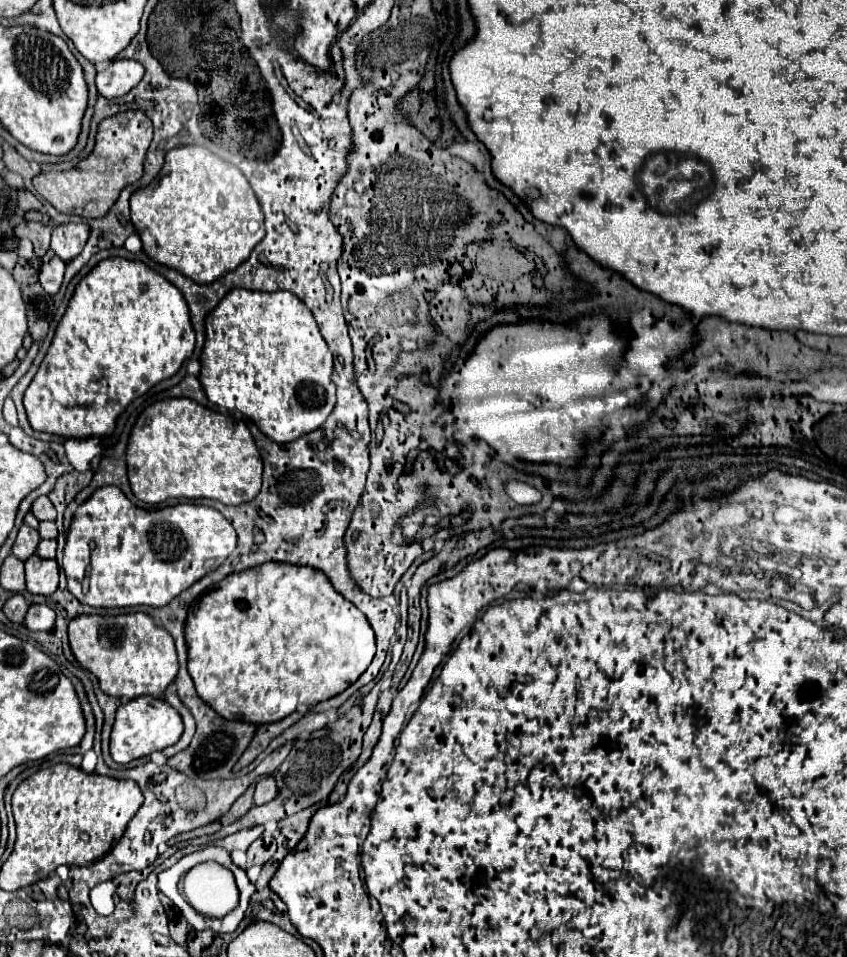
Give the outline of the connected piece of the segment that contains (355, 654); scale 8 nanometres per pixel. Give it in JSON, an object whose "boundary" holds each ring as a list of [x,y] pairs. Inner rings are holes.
{"boundary":[[[261,564],[257,568],[241,570],[241,572],[235,572],[235,574],[229,574],[227,578],[223,578],[215,588],[211,588],[199,600],[193,602],[187,622],[185,622],[185,640],[187,640],[187,656],[189,656],[187,668],[189,668],[189,676],[195,682],[199,698],[203,698],[203,702],[207,702],[223,718],[239,718],[239,720],[251,722],[255,726],[279,722],[285,716],[289,716],[291,712],[295,712],[297,706],[301,706],[301,704],[315,706],[323,700],[333,698],[335,694],[341,694],[347,686],[351,686],[367,670],[367,666],[371,664],[371,660],[375,656],[375,634],[373,634],[367,618],[363,616],[363,612],[357,610],[351,602],[347,602],[341,594],[337,594],[323,572],[319,572],[315,568],[307,568],[307,566],[295,566],[295,564]]]}

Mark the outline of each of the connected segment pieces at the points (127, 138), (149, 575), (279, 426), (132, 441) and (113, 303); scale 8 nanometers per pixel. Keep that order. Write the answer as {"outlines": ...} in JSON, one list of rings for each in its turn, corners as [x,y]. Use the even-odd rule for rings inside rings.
{"outlines":[[[[125,110],[99,122],[95,148],[75,168],[65,172],[41,172],[33,178],[35,190],[63,214],[99,218],[119,198],[119,192],[141,178],[145,152],[153,138],[151,120],[141,110]]],[[[103,486],[95,490],[73,514],[63,550],[63,570],[69,592],[81,604],[95,608],[125,608],[137,604],[165,606],[185,588],[201,580],[207,572],[219,568],[235,546],[235,528],[215,508],[201,504],[175,504],[149,510],[135,506],[117,486]]],[[[233,288],[219,304],[215,310],[211,310],[211,314],[207,314],[205,318],[205,346],[203,346],[203,352],[201,352],[201,372],[199,372],[199,382],[209,398],[209,402],[217,404],[217,406],[225,406],[229,410],[237,410],[241,414],[245,414],[247,418],[251,418],[257,428],[271,440],[279,442],[279,444],[285,444],[285,442],[291,442],[291,440],[297,440],[299,436],[307,434],[307,432],[313,432],[315,428],[319,428],[325,418],[331,414],[333,406],[335,406],[335,386],[331,384],[329,376],[333,372],[333,358],[331,358],[331,352],[323,340],[323,336],[319,334],[319,328],[317,328],[317,322],[311,314],[311,310],[291,292],[249,292],[245,288]]],[[[167,398],[147,406],[131,430],[125,462],[133,494],[149,504],[167,498],[211,498],[223,504],[243,504],[253,500],[261,490],[263,462],[245,422],[221,412],[217,414],[189,398]]],[[[127,258],[101,260],[75,288],[63,318],[57,324],[53,342],[25,390],[23,404],[29,424],[35,430],[65,436],[89,438],[111,434],[117,416],[139,394],[145,394],[157,382],[173,376],[193,354],[195,332],[189,322],[189,308],[181,290],[175,290],[167,278]]]]}

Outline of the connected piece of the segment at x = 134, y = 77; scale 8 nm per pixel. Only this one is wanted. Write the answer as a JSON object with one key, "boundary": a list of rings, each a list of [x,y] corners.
{"boundary":[[[113,60],[105,70],[97,72],[95,86],[105,98],[125,96],[143,78],[145,68],[137,60]]]}

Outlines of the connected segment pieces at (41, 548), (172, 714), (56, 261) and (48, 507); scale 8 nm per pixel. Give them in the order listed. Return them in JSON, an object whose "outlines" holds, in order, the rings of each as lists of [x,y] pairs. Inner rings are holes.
{"outlines":[[[[41,540],[37,546],[37,554],[41,558],[55,558],[55,548],[57,548],[57,540]]],[[[139,696],[117,708],[115,724],[111,730],[111,756],[115,762],[127,764],[135,758],[149,756],[151,752],[173,746],[181,738],[181,732],[183,732],[183,722],[173,706],[155,696]]],[[[53,256],[49,262],[41,264],[39,270],[39,282],[47,294],[55,294],[63,282],[63,272],[65,272],[65,262],[59,256]]],[[[39,496],[33,502],[31,512],[35,514],[37,520],[55,520],[55,516],[57,516],[57,512],[55,512],[55,508],[53,508],[53,504],[51,504],[51,500],[47,496]]]]}

